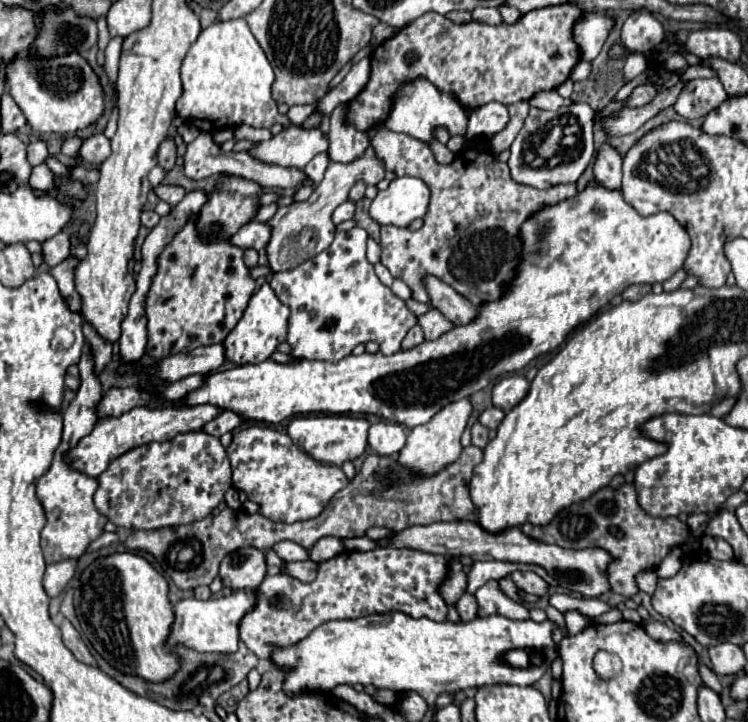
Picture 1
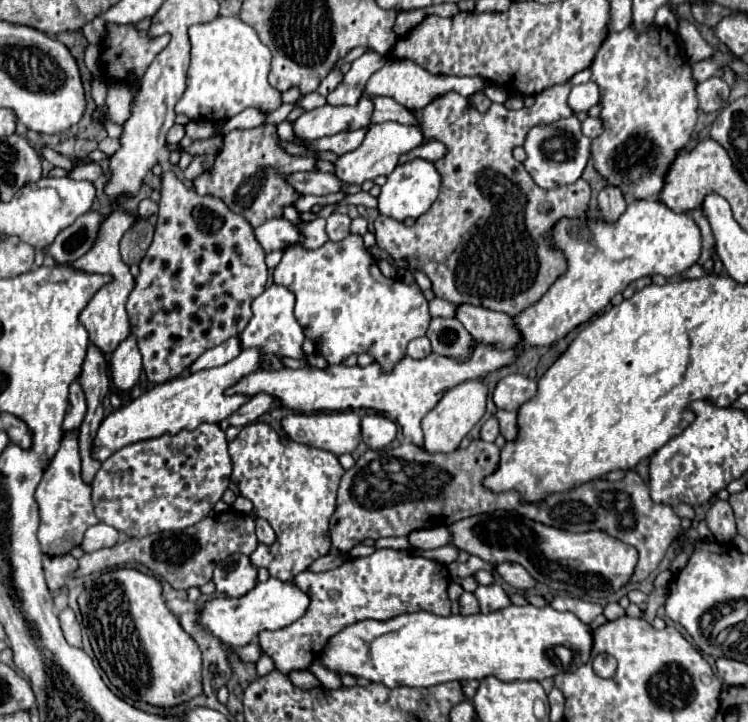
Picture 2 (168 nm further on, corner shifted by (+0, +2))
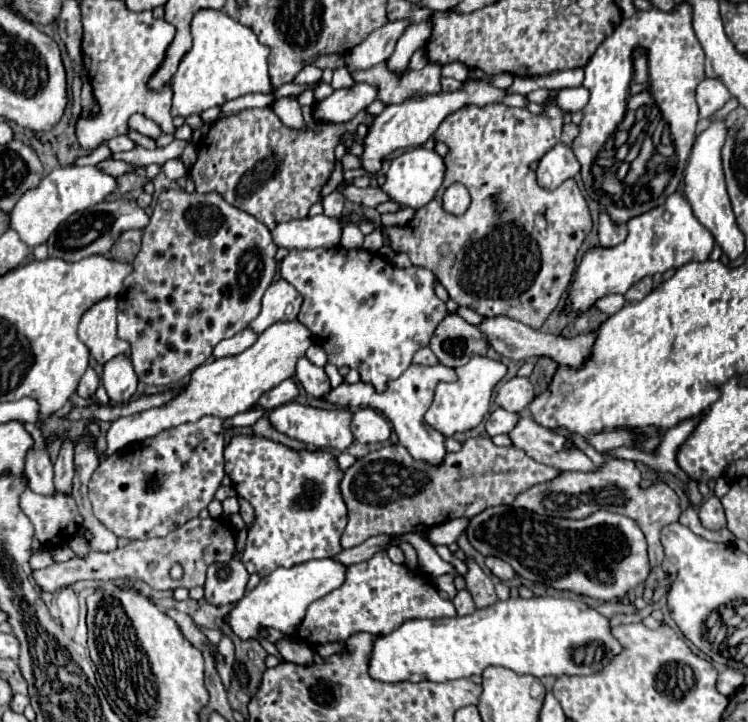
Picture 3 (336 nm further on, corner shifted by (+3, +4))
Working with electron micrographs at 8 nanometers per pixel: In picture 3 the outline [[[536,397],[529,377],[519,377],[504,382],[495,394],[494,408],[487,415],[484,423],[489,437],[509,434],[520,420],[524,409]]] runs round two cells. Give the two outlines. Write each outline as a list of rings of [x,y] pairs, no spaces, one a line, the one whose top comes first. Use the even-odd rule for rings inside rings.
[[[519,377],[504,382],[495,394],[494,406],[508,412],[522,413],[536,397],[529,377]]]
[[[494,406],[492,411],[487,415],[484,423],[485,430],[489,437],[495,437],[500,434],[509,434],[514,430],[520,420],[522,413],[512,413]]]

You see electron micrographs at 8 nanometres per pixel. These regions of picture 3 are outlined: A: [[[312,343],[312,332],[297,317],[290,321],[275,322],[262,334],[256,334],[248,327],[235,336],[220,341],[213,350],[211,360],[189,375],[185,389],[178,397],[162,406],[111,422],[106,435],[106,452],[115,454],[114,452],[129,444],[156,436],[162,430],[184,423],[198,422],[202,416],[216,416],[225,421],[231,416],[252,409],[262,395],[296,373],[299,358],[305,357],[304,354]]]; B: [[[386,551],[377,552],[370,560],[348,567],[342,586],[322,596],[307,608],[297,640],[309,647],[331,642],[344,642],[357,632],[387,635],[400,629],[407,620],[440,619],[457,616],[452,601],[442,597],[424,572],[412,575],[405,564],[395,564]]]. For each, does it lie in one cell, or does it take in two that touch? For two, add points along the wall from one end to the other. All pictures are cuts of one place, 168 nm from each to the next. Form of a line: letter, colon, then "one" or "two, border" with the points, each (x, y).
A: two, border (259, 334), (255, 341), (240, 353), (212, 358)
B: one

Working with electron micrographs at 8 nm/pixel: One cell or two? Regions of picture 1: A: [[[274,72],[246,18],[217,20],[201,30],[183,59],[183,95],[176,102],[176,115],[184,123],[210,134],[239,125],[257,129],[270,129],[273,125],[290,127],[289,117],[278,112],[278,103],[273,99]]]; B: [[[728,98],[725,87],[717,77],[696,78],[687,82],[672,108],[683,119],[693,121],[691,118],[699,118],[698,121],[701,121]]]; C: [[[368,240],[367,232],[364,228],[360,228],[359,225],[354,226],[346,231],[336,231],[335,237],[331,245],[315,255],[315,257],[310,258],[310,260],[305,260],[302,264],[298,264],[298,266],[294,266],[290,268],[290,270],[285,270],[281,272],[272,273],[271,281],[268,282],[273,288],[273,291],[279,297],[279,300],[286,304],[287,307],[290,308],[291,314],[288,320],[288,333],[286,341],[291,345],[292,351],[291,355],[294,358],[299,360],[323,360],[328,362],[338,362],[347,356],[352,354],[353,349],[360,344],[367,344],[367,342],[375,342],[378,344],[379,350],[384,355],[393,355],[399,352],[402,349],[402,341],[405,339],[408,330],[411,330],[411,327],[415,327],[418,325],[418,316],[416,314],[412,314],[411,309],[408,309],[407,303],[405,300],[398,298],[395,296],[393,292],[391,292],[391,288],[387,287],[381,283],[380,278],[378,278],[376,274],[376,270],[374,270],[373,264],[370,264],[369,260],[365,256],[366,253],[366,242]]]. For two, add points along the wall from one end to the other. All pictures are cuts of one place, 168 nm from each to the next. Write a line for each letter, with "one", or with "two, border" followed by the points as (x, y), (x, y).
A: one
B: one
C: one

